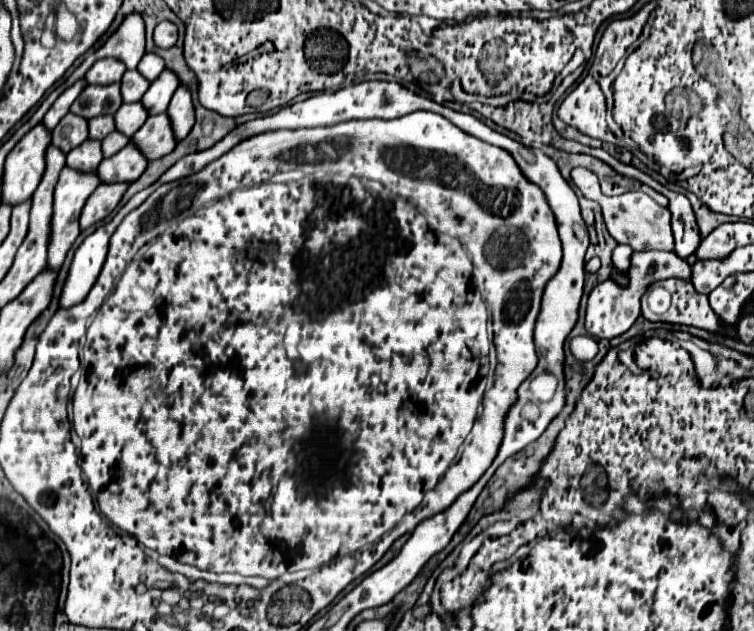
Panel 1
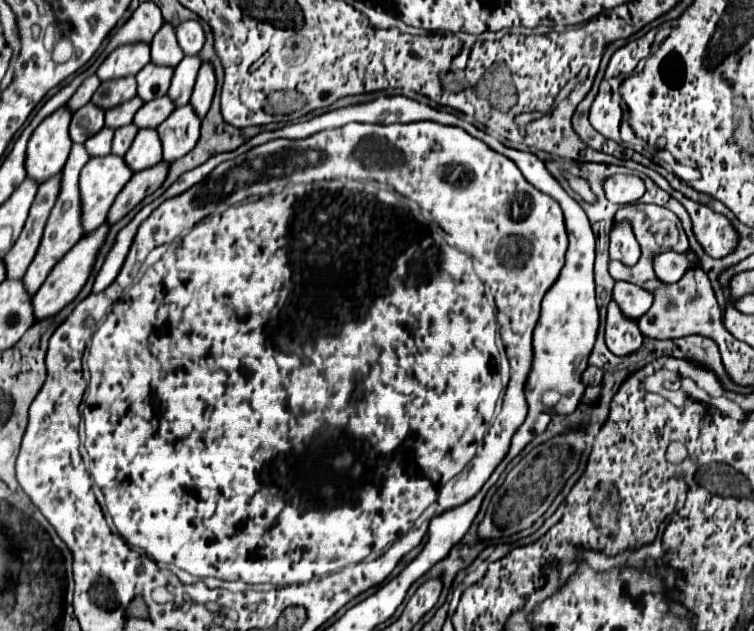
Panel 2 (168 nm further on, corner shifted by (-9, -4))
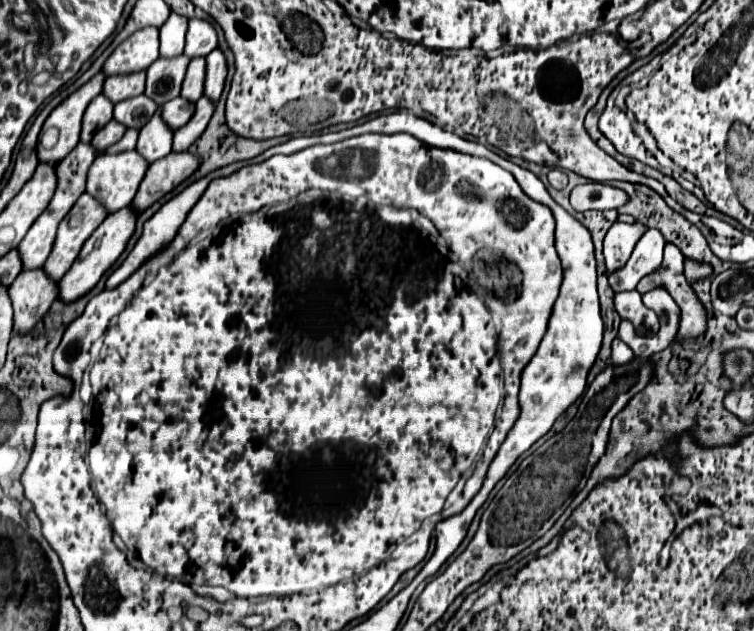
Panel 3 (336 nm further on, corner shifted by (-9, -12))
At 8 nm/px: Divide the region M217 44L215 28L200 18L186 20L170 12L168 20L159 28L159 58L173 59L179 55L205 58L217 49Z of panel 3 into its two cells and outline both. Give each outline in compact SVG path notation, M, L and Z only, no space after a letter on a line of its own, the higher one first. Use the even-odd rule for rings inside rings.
M170 12L168 20L159 28L159 58L173 59L183 55L189 20Z
M200 18L189 20L187 33L185 35L185 47L183 55L194 59L206 57L211 51L217 49L218 36L215 28Z

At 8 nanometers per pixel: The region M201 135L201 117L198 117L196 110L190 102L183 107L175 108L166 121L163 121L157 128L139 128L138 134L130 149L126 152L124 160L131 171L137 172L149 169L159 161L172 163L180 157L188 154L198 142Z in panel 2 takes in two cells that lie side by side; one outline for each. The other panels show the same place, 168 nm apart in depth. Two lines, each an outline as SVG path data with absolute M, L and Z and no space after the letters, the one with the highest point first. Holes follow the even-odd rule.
M188 102L175 108L157 131L162 142L163 161L172 163L194 149L201 135L201 117Z
M139 128L124 160L134 172L149 169L163 161L163 147L157 128Z

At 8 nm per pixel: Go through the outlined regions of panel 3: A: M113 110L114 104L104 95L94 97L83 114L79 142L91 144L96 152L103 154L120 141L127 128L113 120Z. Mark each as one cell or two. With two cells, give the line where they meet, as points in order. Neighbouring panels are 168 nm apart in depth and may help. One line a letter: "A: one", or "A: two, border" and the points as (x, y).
A: two, border (112, 120), (110, 119), (91, 138), (91, 143)

